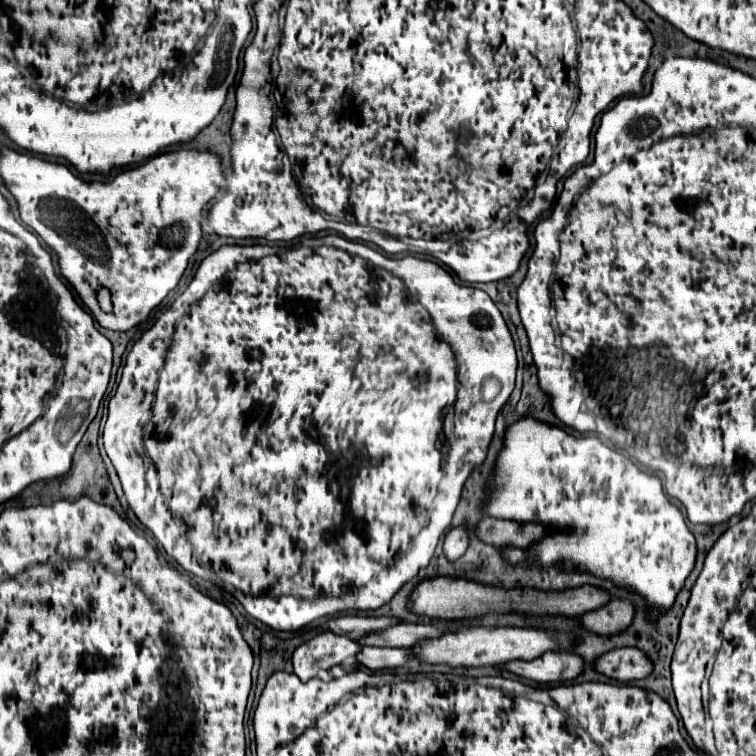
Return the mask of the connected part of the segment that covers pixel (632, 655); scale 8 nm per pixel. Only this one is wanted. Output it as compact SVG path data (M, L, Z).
M623 647L603 653L595 659L595 671L617 681L643 679L651 673L651 663L647 655L635 647Z

